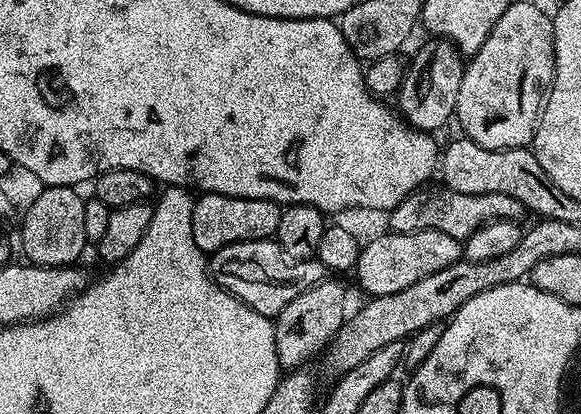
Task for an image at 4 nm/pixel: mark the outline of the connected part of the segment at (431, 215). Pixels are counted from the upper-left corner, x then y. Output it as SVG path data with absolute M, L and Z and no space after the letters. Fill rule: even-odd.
M445 186L417 188L408 198L404 198L388 213L389 231L419 232L420 230L440 230L440 234L452 234L459 242L464 242L476 230L494 220L521 221L527 215L526 207L516 198L508 198L508 194L460 194L460 190L452 190Z

